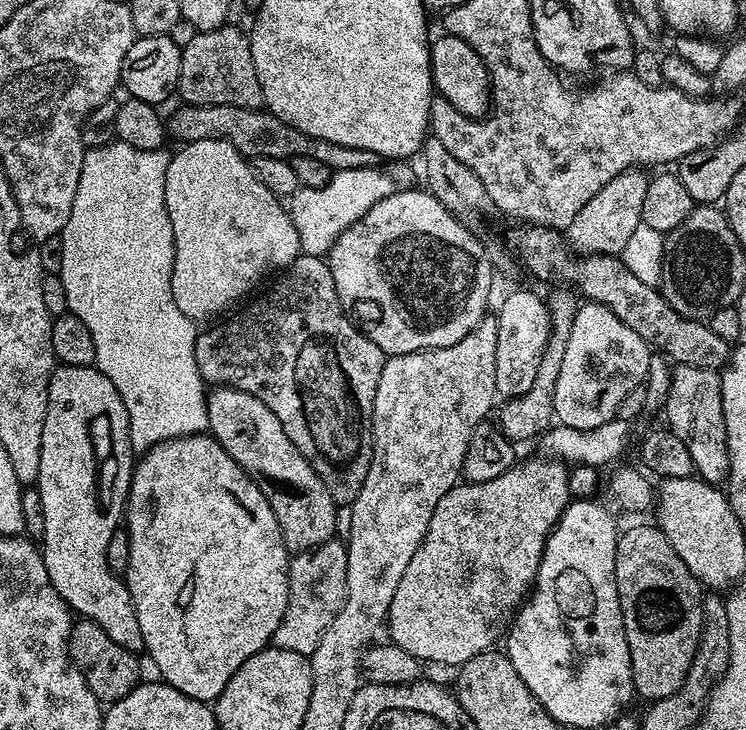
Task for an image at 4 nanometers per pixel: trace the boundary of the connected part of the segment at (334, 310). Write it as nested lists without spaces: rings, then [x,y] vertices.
[[[301,254],[276,278],[272,289],[262,293],[245,312],[197,335],[194,354],[200,377],[205,385],[237,388],[266,402],[337,505],[351,506],[366,482],[366,470],[370,470],[372,403],[386,357],[341,306],[327,259]]]

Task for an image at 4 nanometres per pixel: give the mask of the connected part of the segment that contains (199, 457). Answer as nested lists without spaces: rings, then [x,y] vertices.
[[[179,436],[155,444],[135,461],[126,505],[126,531],[130,558],[128,569],[122,573],[122,579],[130,590],[130,598],[138,614],[138,626],[142,626],[146,656],[152,659],[153,666],[160,671],[159,679],[163,683],[174,686],[174,690],[182,690],[182,694],[195,700],[215,702],[222,690],[226,690],[226,682],[234,678],[238,666],[242,666],[246,658],[258,654],[272,644],[274,630],[278,630],[278,622],[282,622],[282,614],[286,614],[290,553],[284,545],[278,518],[274,518],[274,510],[270,510],[270,502],[266,502],[266,494],[258,490],[258,486],[244,473],[242,466],[238,466],[238,462],[234,462],[234,458],[226,454],[226,450],[213,436]]]

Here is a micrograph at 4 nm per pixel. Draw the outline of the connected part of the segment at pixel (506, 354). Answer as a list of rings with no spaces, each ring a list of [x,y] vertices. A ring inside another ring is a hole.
[[[512,292],[501,302],[500,313],[495,313],[494,319],[498,326],[498,350],[494,350],[494,382],[497,393],[504,398],[521,396],[530,390],[534,374],[538,374],[538,362],[542,362],[546,342],[552,333],[547,303],[541,297],[539,300],[532,292]]]

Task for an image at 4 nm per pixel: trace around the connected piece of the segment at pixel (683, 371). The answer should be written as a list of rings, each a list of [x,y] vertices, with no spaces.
[[[677,364],[671,369],[672,381],[662,412],[668,415],[667,427],[682,438],[690,452],[695,475],[708,484],[723,485],[730,470],[730,454],[726,438],[726,418],[722,410],[720,372],[715,368],[699,368]]]

